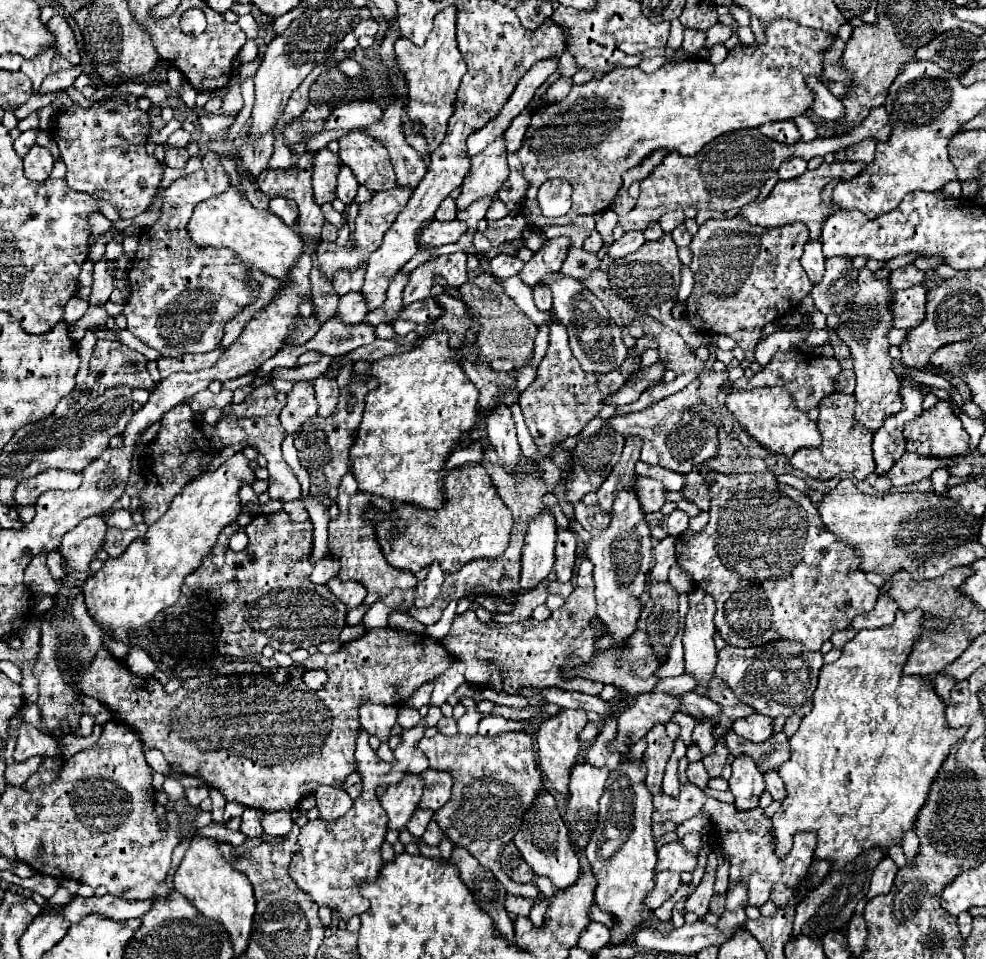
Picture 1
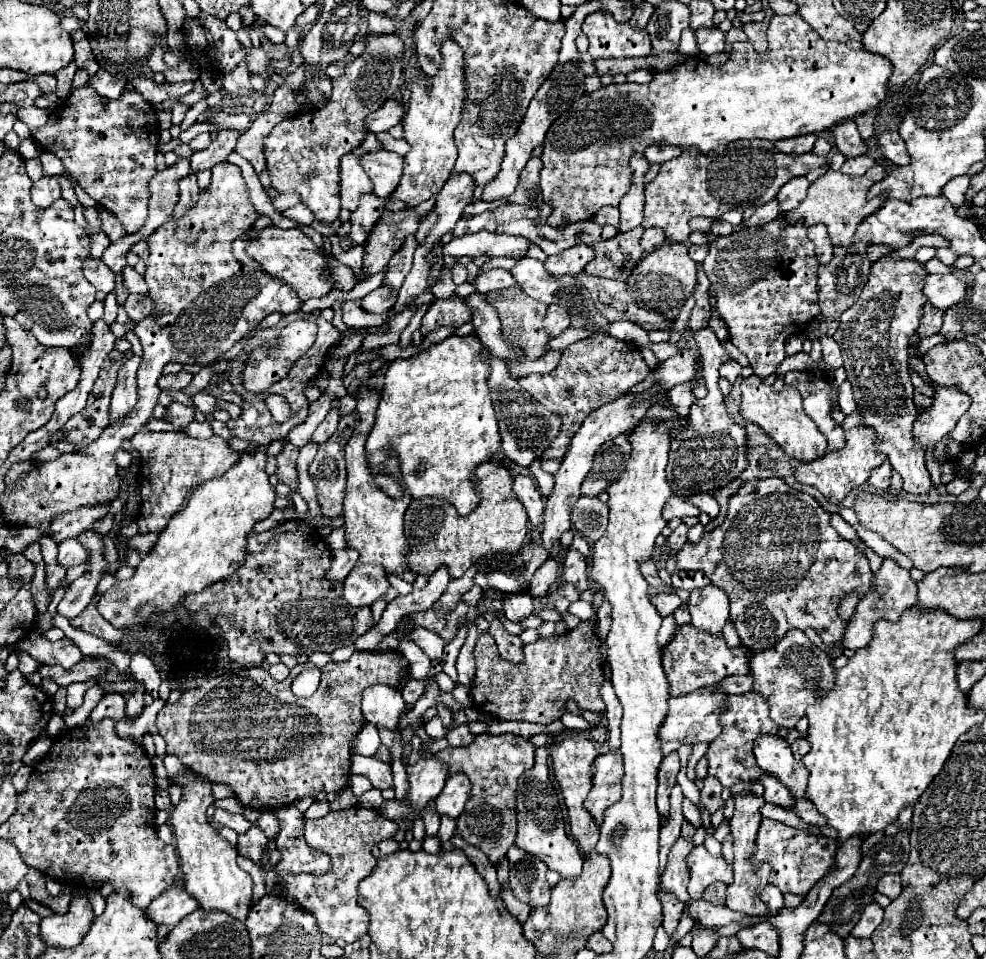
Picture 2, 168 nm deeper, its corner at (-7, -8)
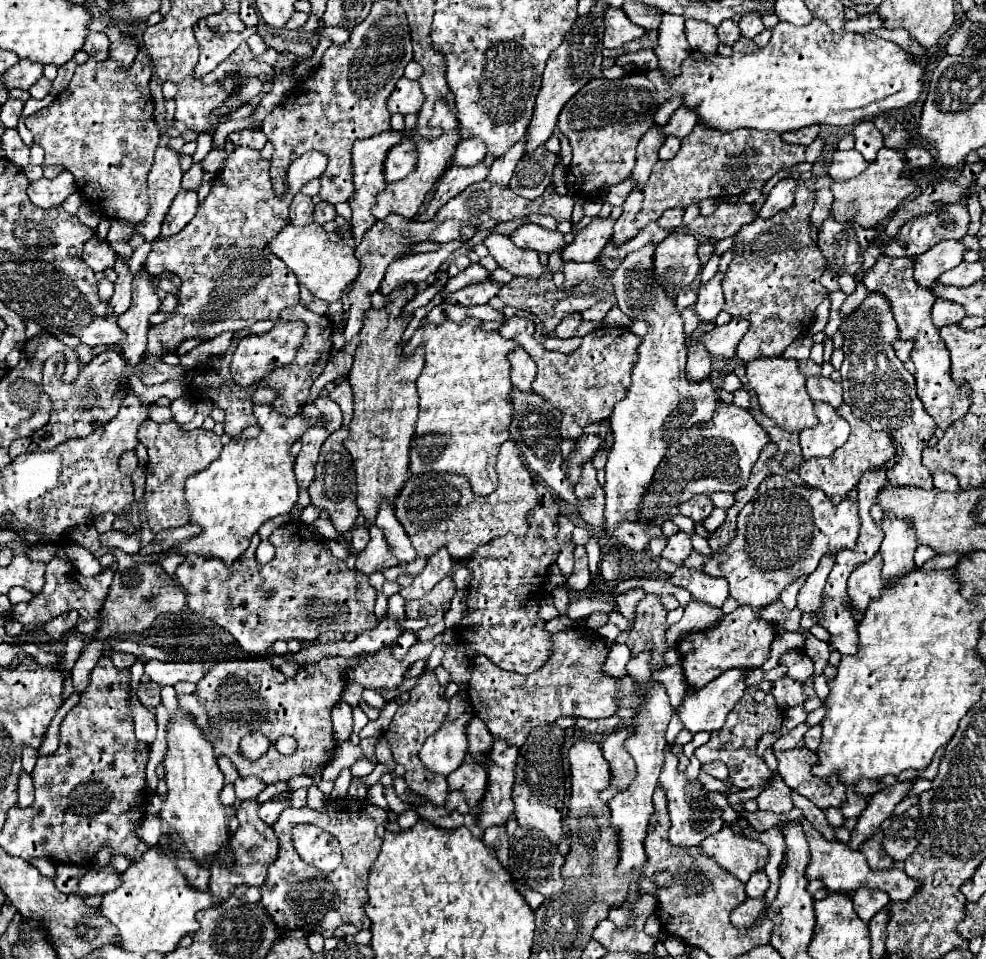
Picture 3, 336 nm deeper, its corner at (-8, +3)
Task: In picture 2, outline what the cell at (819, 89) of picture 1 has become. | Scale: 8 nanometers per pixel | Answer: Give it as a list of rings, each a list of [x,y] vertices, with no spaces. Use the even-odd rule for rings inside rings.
[[[844,119],[844,121],[836,123],[830,131],[834,135],[838,151],[842,151],[846,157],[858,157],[866,151],[866,145],[860,139],[856,123],[852,119]]]

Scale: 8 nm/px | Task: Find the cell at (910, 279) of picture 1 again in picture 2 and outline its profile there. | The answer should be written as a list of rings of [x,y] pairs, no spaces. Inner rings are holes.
[[[926,275],[924,279],[924,295],[928,303],[942,311],[962,301],[962,297],[966,295],[966,287],[968,285],[956,275]]]

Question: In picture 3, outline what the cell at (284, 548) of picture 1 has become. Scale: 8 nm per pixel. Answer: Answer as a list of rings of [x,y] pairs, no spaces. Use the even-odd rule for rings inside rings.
[[[289,522],[277,528],[269,542],[275,546],[275,558],[261,566],[255,560],[255,548],[259,544],[259,534],[251,538],[251,546],[229,570],[219,560],[205,560],[197,554],[187,554],[185,562],[177,568],[177,580],[187,594],[187,604],[195,614],[209,618],[211,622],[223,626],[227,632],[235,636],[239,646],[249,654],[265,654],[267,648],[277,640],[299,640],[312,642],[323,632],[339,630],[361,634],[365,630],[373,630],[377,626],[377,618],[373,614],[375,606],[375,588],[369,584],[369,576],[349,570],[345,562],[335,558],[329,550],[323,550],[319,538],[307,528],[305,522]]]

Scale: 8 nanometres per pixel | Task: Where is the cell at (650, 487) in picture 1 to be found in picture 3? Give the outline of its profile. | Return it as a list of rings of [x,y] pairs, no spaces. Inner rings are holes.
[[[695,496],[695,500],[691,500],[691,504],[683,504],[681,514],[693,518],[697,524],[703,524],[703,520],[711,516],[713,508],[715,508],[715,504],[707,496]]]

